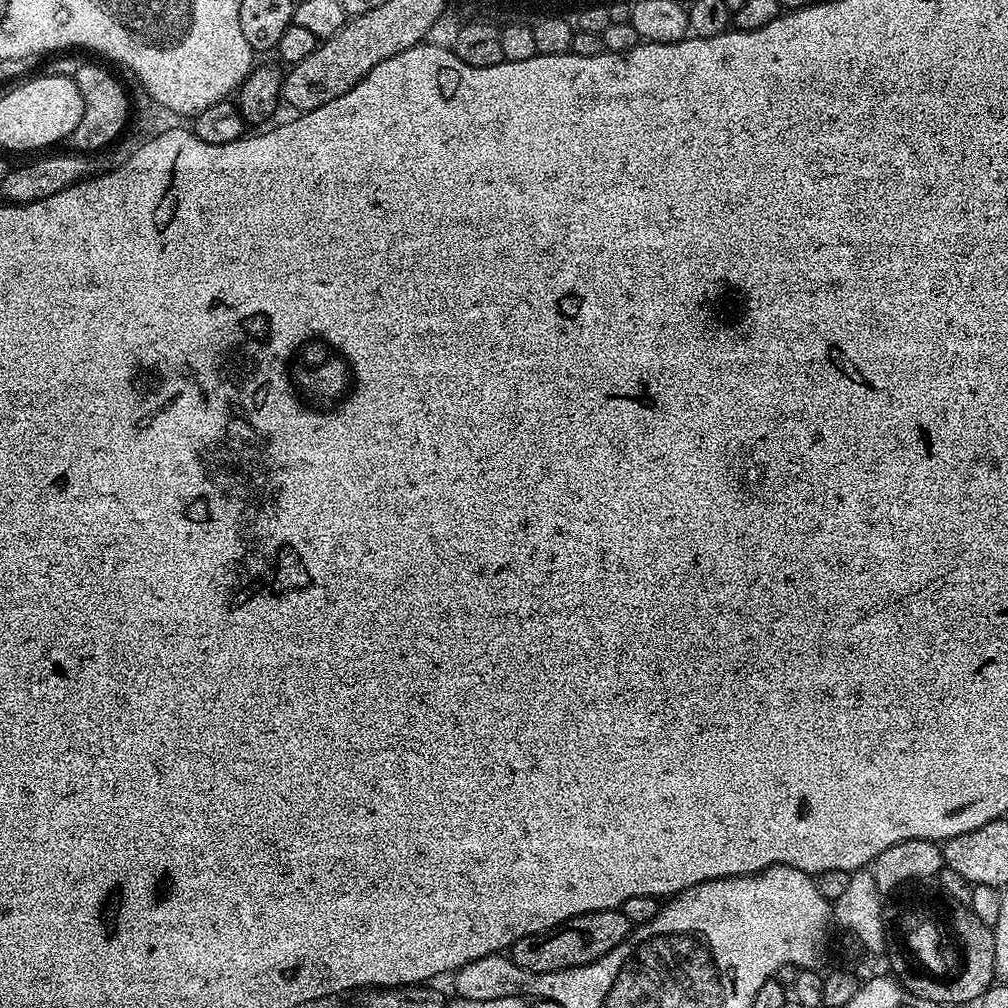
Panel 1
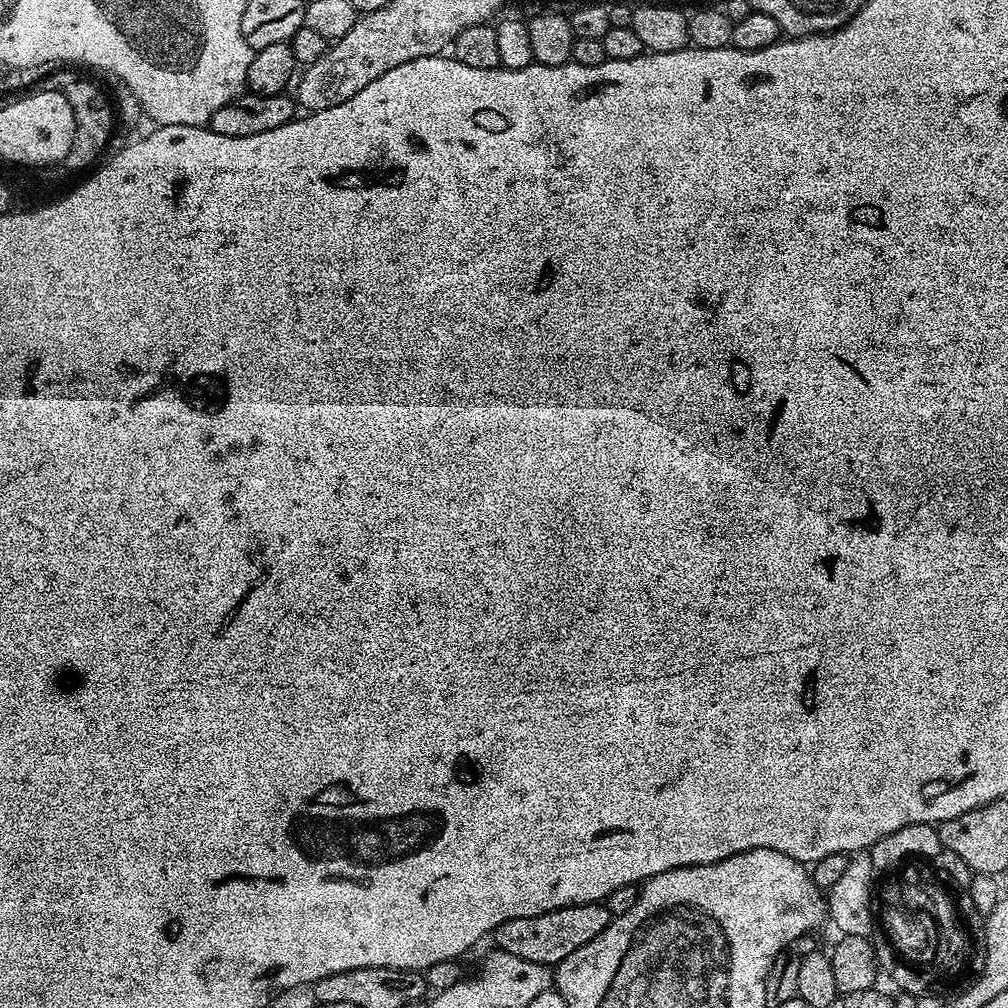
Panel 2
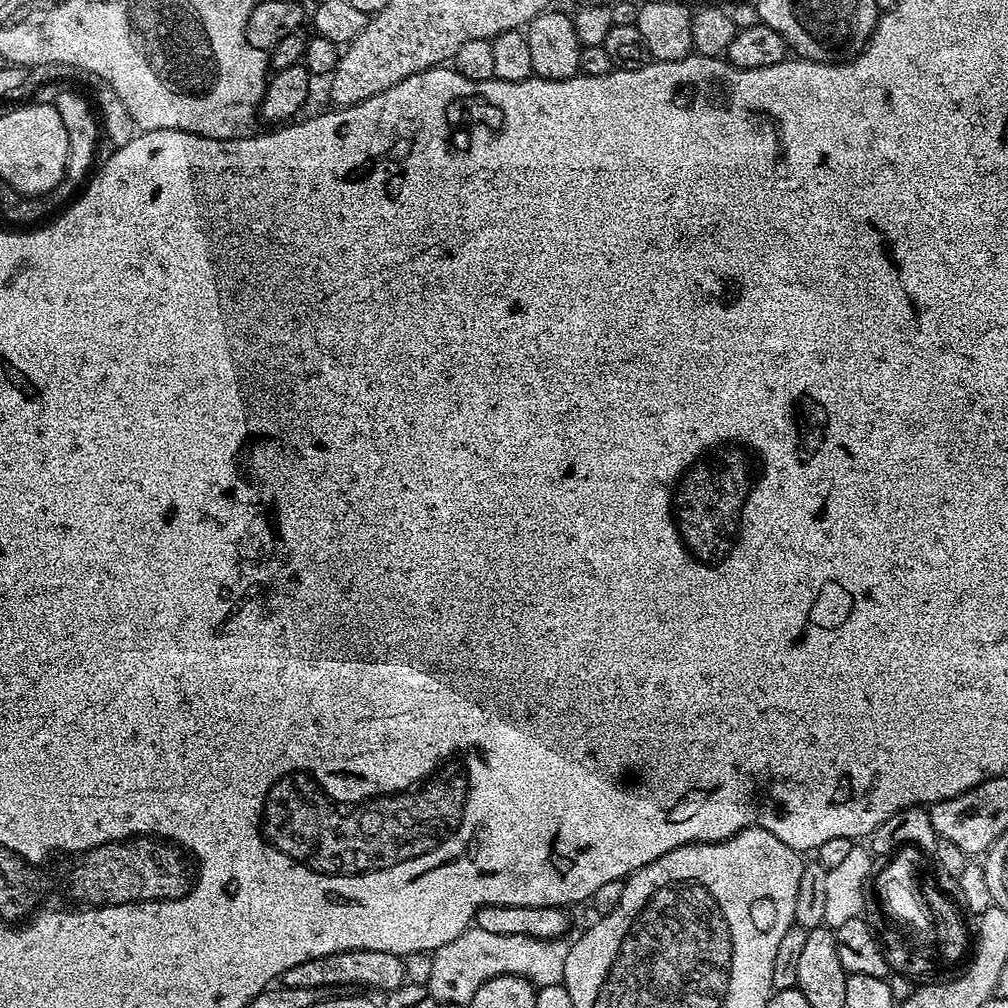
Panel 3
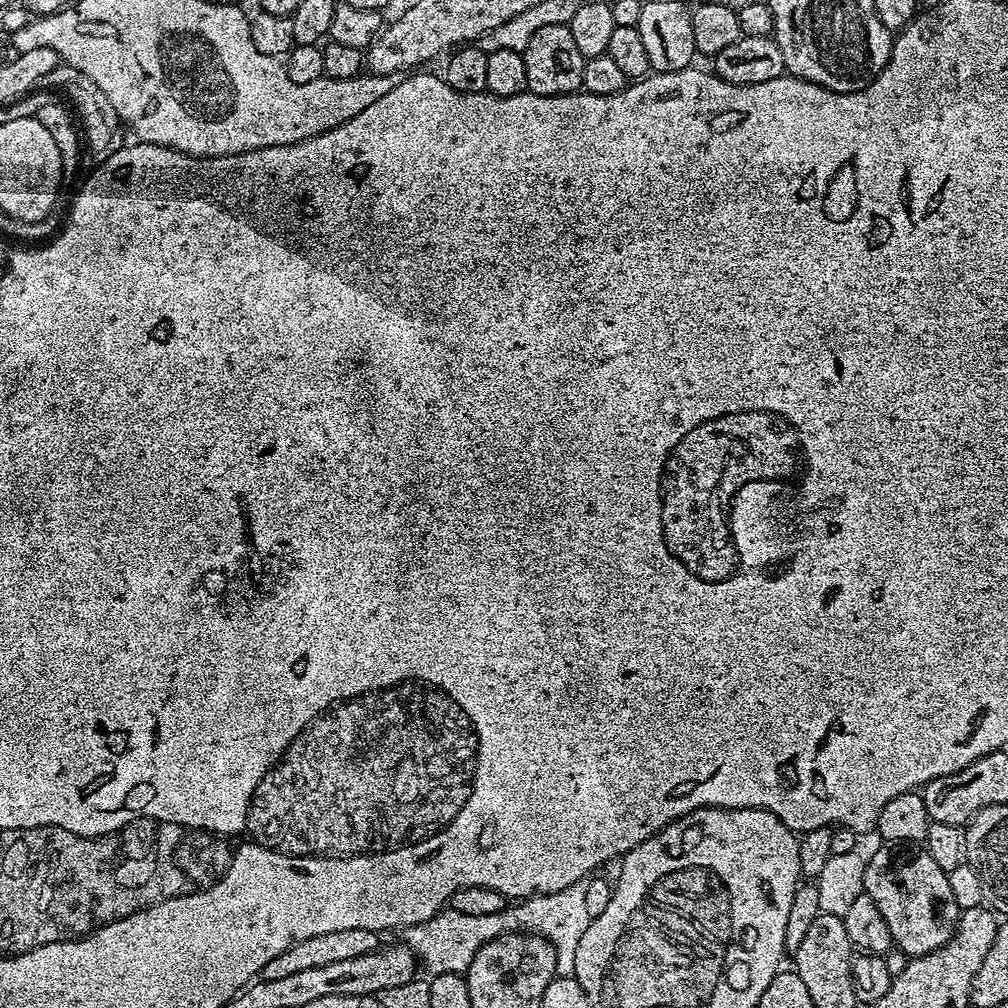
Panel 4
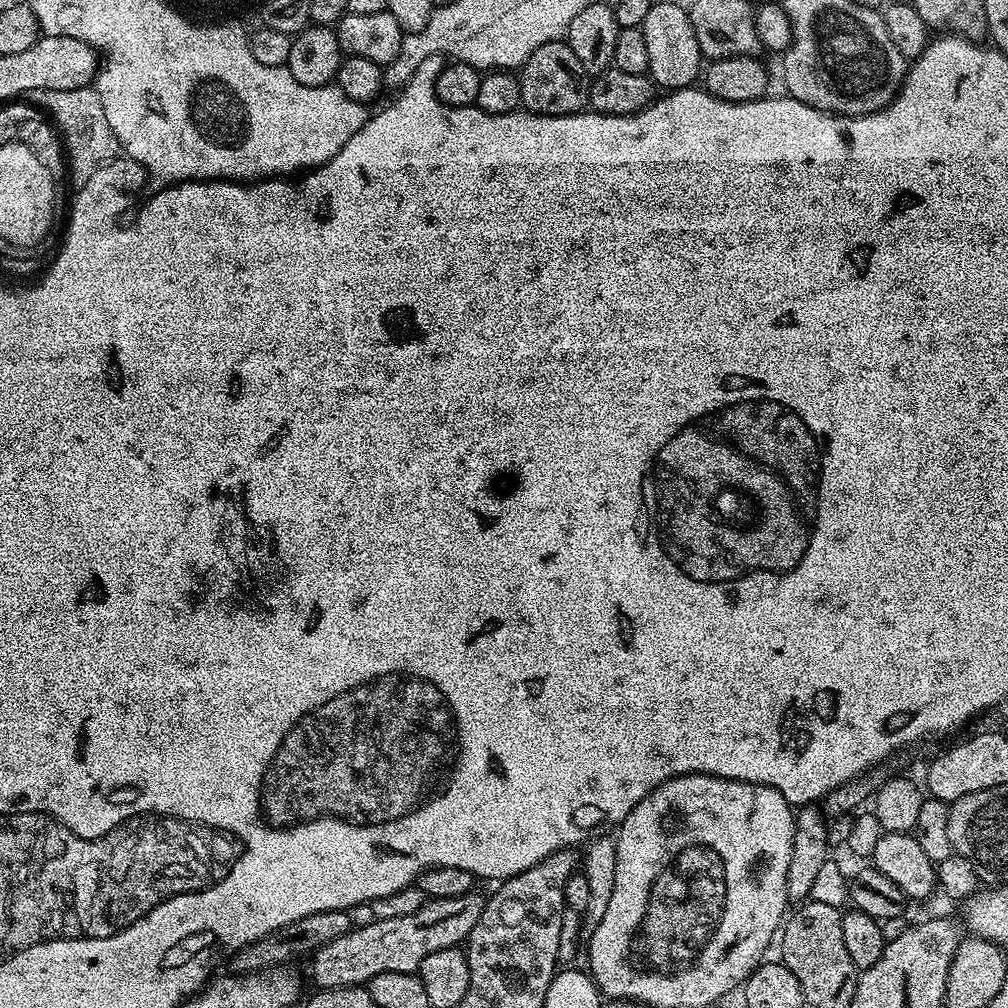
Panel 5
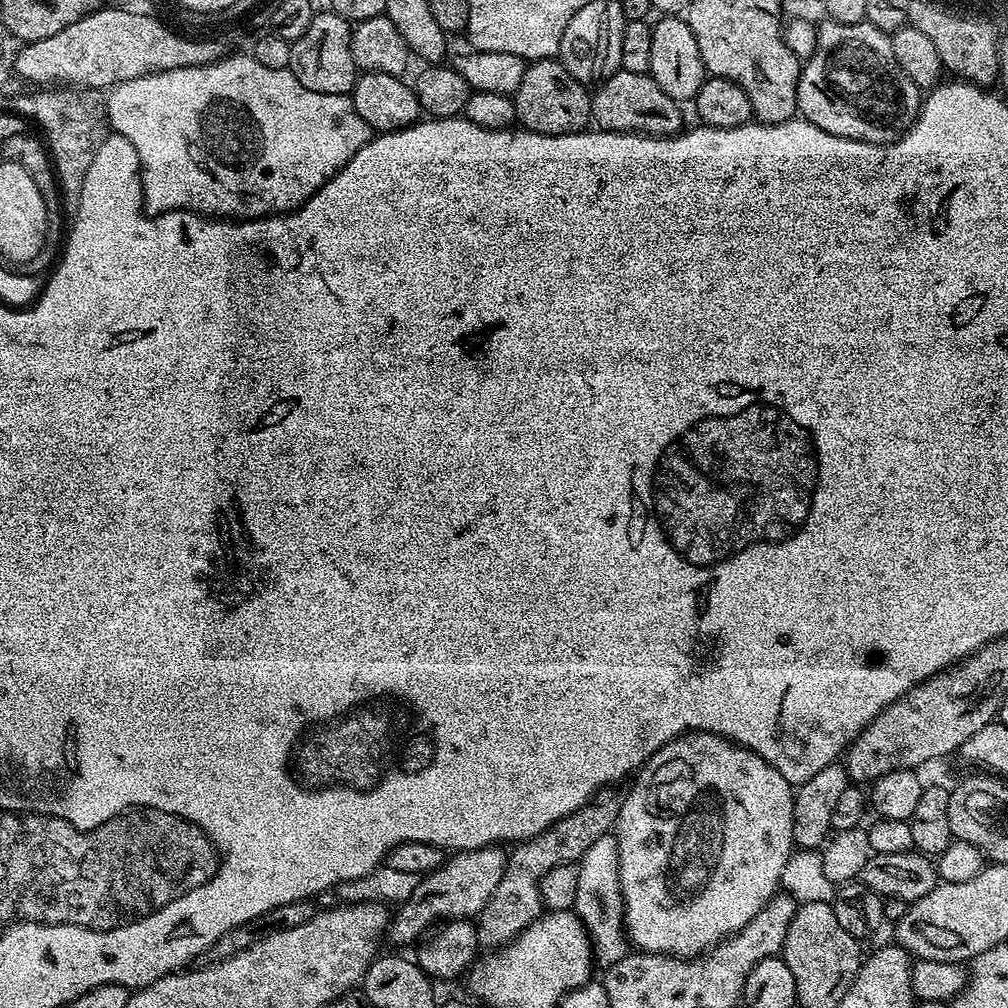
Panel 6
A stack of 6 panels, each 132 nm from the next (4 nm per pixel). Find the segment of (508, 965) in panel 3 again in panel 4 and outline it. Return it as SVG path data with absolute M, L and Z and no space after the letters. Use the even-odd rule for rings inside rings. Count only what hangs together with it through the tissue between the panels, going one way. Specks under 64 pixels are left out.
M585 879L578 880L554 894L525 897L513 903L516 904L513 908L512 905L505 907L498 914L458 914L458 910L448 906L434 918L403 929L402 936L415 953L419 967L437 976L467 973L476 951L494 938L508 932L535 934L554 946L557 976L570 976L574 970L574 950L578 950L578 942L582 942L582 934L586 934L586 926L592 921L592 915L586 910L587 884Z

